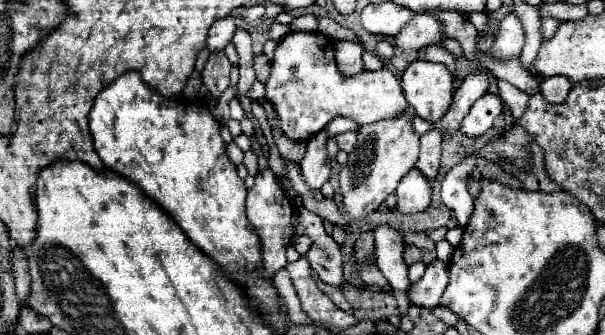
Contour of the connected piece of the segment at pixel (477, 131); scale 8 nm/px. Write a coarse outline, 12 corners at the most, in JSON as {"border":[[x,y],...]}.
{"border":[[485,93],[463,119],[461,133],[479,137],[501,115],[501,99]]}

